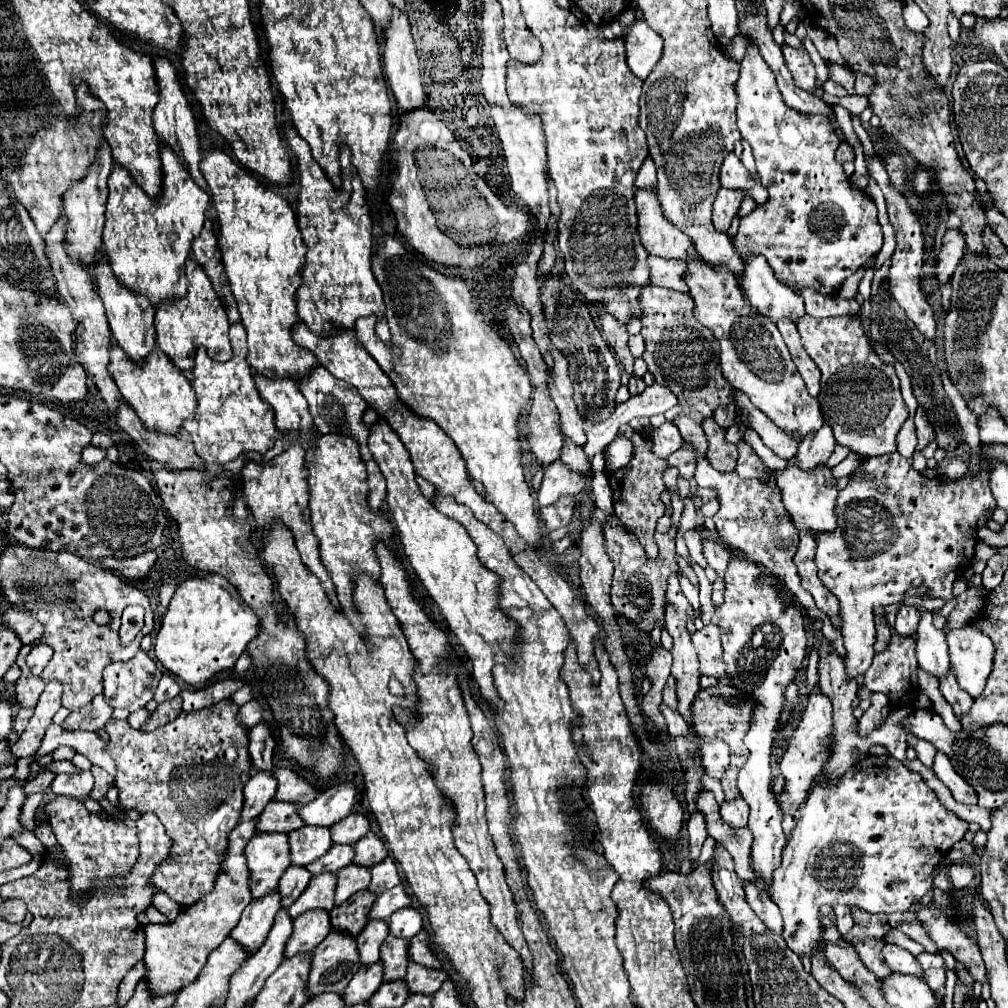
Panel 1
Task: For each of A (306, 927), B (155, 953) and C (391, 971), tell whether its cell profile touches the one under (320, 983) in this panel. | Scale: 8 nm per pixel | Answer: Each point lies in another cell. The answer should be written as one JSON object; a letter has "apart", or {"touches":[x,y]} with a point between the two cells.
{"A":{"touches":[322,940]},"B":"apart","C":"apart"}

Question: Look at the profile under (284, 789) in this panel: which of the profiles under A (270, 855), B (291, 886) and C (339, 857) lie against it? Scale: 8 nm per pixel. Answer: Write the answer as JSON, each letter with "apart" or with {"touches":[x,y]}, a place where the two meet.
{"A":"apart","B":"apart","C":"apart"}

